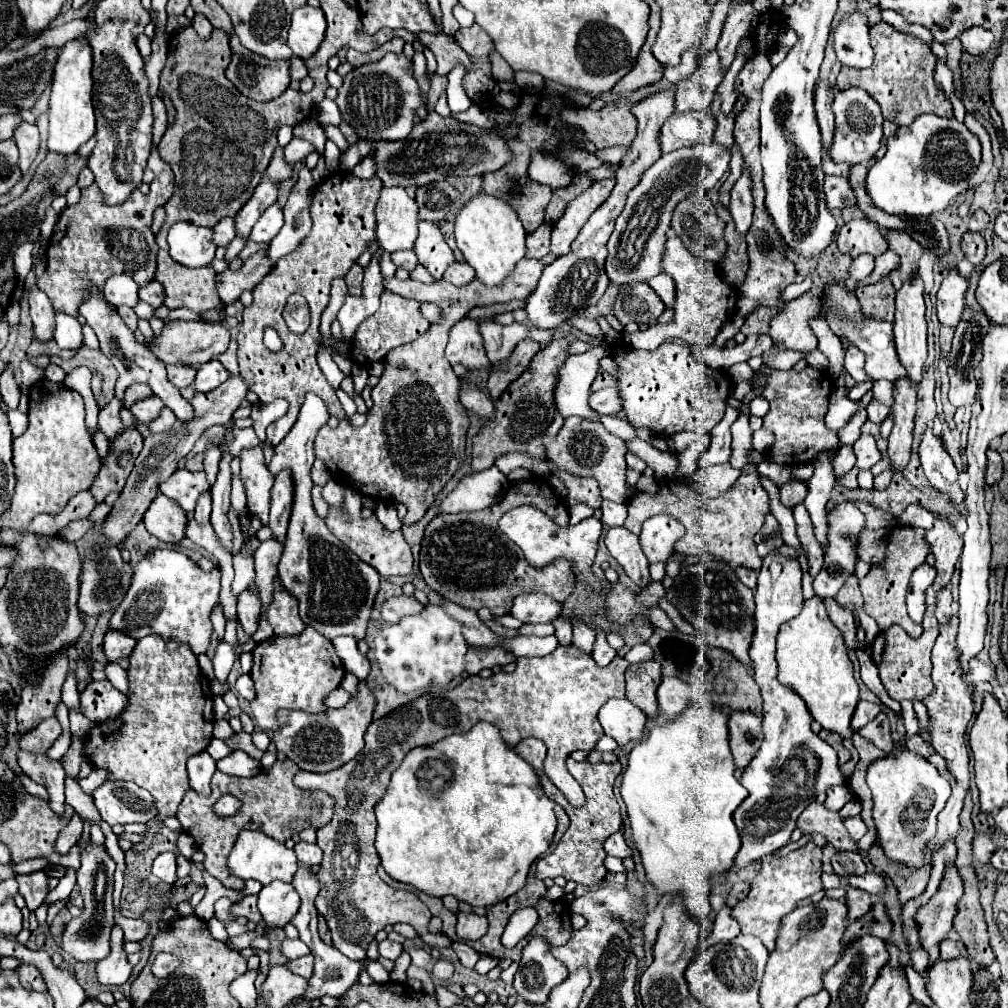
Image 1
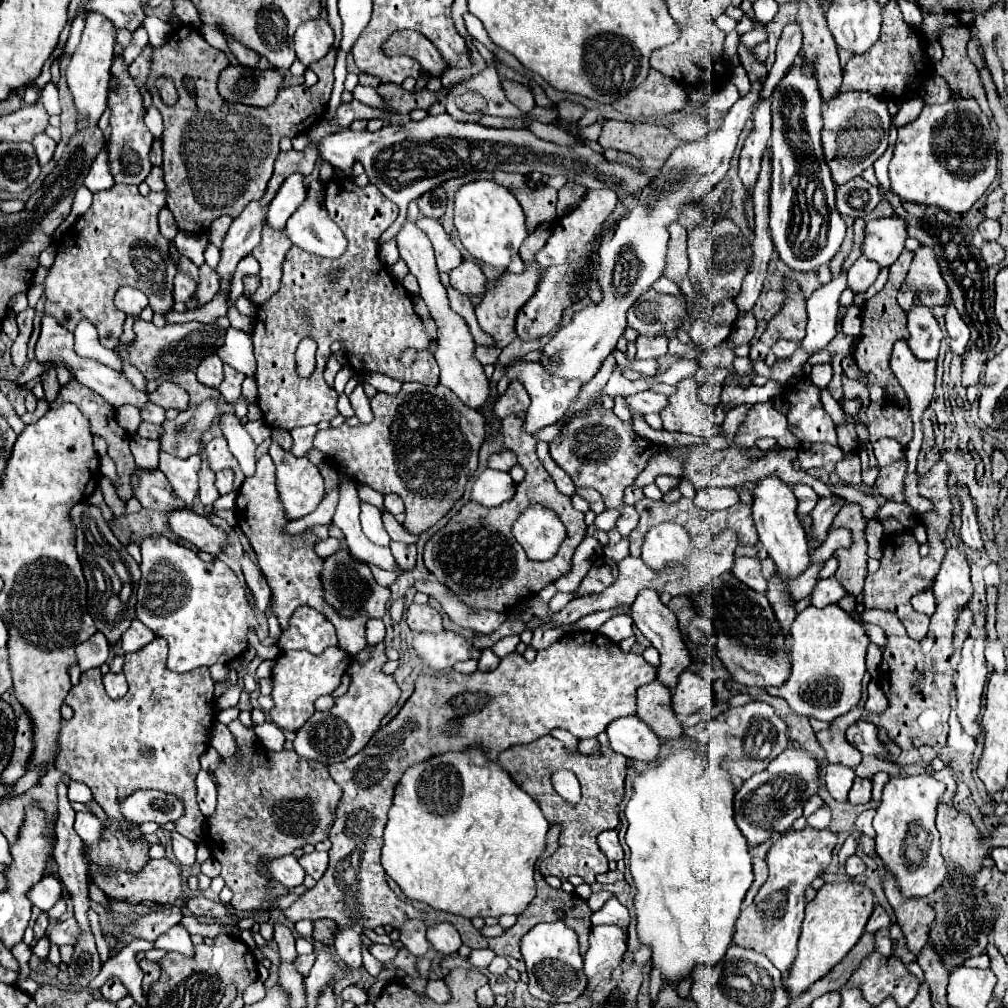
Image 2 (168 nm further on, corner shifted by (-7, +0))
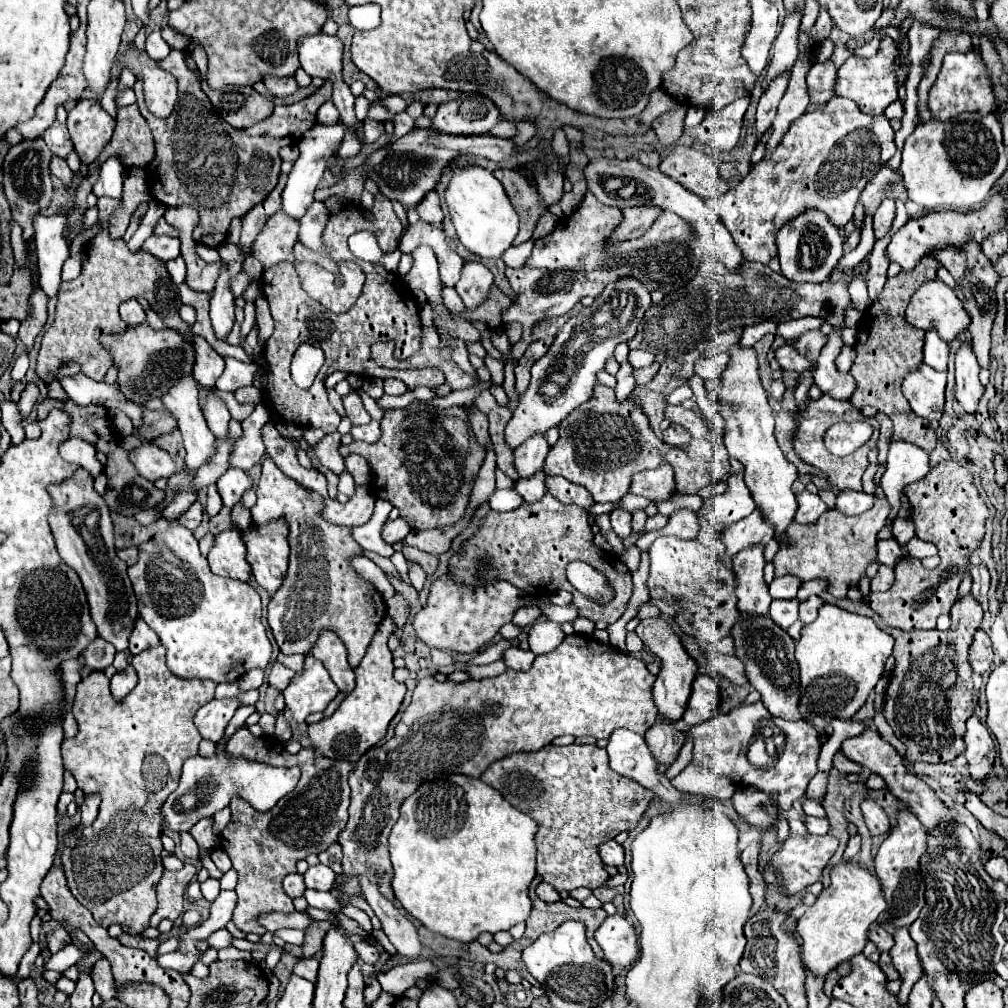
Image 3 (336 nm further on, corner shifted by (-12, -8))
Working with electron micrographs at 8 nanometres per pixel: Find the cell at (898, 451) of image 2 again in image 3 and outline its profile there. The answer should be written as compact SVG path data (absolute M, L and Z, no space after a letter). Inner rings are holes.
M892 441L888 459L886 459L886 471L882 475L882 491L886 493L892 511L887 522L893 522L897 511L901 506L902 489L918 479L922 479L930 471L928 465L928 453L916 445L910 445L906 441Z

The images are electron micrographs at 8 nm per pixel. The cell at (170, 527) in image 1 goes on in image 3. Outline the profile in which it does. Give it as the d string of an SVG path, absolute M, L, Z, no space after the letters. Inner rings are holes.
M228 529L214 537L214 545L208 553L212 573L238 581L250 579L250 565L246 561L244 533L240 529Z

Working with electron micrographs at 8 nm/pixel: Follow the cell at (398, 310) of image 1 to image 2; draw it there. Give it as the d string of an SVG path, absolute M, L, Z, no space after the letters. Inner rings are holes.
M333 177L327 183L325 191L325 207L329 211L329 217L341 227L341 231L347 237L347 251L337 259L325 259L319 255L305 253L303 249L289 249L283 261L283 277L279 291L261 307L257 307L257 325L261 321L263 329L255 325L253 329L253 353L257 361L255 381L258 387L258 405L260 406L264 420L269 427L275 429L293 429L301 425L317 425L319 421L331 421L337 411L338 393L332 392L323 379L323 369L329 359L329 347L333 341L341 341L343 349L349 357L351 367L355 367L357 373L385 373L389 377L395 377L397 381L419 382L423 385L437 385L439 383L440 369L437 361L427 353L429 349L429 337L423 329L421 319L413 311L413 303L405 287L391 279L387 273L387 267L379 261L379 237L395 223L399 209L393 201L383 197L375 185L367 185L365 189L357 187L351 177ZM334 272L339 279L335 282L328 280L326 276ZM303 337L311 337L317 341L317 367L309 379L303 379L295 373L295 347ZM405 349L419 351L419 359L411 363L411 367L403 367L399 361L399 355Z

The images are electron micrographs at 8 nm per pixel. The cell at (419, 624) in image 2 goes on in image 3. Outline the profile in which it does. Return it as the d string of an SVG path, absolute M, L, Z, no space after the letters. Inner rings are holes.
M450 577L436 579L432 583L428 603L416 613L412 625L416 635L428 647L438 647L444 651L450 649L460 653L474 653L474 651L480 651L486 643L490 643L504 623L512 621L512 615L518 607L528 603L532 603L530 597L524 591L514 589L506 581L500 581L488 587L470 589L466 585L454 583Z

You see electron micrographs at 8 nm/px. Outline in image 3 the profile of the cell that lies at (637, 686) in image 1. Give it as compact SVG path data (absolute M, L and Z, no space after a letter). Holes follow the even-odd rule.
M658 717L656 723L646 731L644 739L658 763L674 763L686 737L684 737L684 731L676 727L676 723L672 723L670 719Z

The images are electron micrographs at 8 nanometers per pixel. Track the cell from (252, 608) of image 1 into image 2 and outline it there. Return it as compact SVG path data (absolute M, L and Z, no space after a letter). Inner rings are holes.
M243 553L243 557L241 557L241 567L243 567L245 581L247 581L253 597L255 597L255 607L259 611L267 611L269 601L271 601L271 589L269 589L265 575L261 573L259 565L247 553Z

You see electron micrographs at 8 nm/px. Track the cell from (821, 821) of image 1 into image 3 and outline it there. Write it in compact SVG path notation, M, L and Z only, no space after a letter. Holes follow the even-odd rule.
M908 927L894 929L892 937L894 937L896 945L890 949L890 953L892 953L894 967L900 971L900 977L902 977L902 989L900 989L898 997L900 997L900 1003L906 1003L912 985L920 977L924 977L926 973L920 965L920 957L916 953L916 943L912 941L912 937L908 933Z

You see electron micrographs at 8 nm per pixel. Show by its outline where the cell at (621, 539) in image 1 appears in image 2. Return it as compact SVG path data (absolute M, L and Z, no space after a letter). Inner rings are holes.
M643 589L635 603L631 605L631 619L635 623L635 627L645 635L645 639L651 641L651 645L659 651L659 667L657 667L657 679L667 685L669 689L675 689L677 685L677 677L689 667L691 663L691 657L689 657L689 651L681 639L681 631L677 627L677 617L673 611L669 611L661 601L659 601L659 593L653 591L653 589Z

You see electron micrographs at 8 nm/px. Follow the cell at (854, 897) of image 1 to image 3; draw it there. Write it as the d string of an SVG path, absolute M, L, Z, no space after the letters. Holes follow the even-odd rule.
M872 923L872 925L870 925L870 929L868 929L868 939L874 941L880 951L888 951L888 949L892 949L892 945L894 945L892 935L890 935L880 923Z

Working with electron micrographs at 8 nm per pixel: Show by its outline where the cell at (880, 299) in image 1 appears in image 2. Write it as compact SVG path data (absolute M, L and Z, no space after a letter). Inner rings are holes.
M905 249L899 255L899 259L889 267L889 279L887 279L885 287L865 303L863 313L861 313L861 321L863 321L861 323L861 337L855 343L853 359L859 367L859 371L865 373L867 387L871 391L871 405L867 409L871 441L879 441L883 437L893 437L901 445L909 445L909 441L913 439L913 421L911 421L911 413L909 413L909 401L903 393L903 387L899 385L899 381L895 379L895 375L889 367L889 359L891 359L891 351L893 351L895 341L899 341L899 339L907 341L907 337L909 337L907 313L903 313L903 309L899 309L899 303L895 301L895 297L897 297L901 283L905 281L905 275L909 271L913 255L915 253L909 249Z

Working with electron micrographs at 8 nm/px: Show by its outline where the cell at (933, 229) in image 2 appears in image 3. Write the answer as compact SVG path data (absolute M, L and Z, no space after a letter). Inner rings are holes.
M966 241L966 245L960 245L960 249L954 249L952 245L946 249L932 249L928 253L930 257L934 257L936 261L940 261L950 275L956 279L956 293L964 303L966 313L970 315L970 327L968 333L972 335L972 345L974 345L974 353L978 357L980 367L988 369L990 365L990 331L992 331L992 323L996 319L996 295L994 295L994 287L998 281L998 273L994 271L990 259L982 253L980 245L976 241Z

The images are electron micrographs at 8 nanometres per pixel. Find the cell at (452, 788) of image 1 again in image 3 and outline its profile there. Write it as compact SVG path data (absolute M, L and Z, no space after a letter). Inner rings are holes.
M448 775L444 779L426 781L424 785L420 785L420 789L416 793L412 793L410 797L404 799L404 803L400 807L400 819L396 821L396 825L392 827L392 833L388 837L390 859L392 859L392 865L394 865L392 887L394 887L396 899L402 903L402 907L412 917L422 921L430 931L440 933L440 935L450 937L450 939L456 939L456 941L470 943L484 931L488 931L488 933L508 931L512 925L526 921L530 911L532 911L532 901L528 897L528 889L530 889L532 879L536 877L536 843L534 843L534 835L536 835L536 821L532 817L528 817L526 813L518 811L516 807L508 805L508 801L504 797L500 797L500 793L496 793L496 789L492 789L492 785L484 783L482 779L468 777L468 775Z

